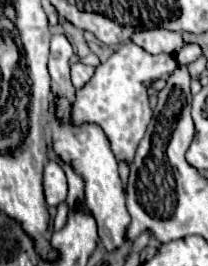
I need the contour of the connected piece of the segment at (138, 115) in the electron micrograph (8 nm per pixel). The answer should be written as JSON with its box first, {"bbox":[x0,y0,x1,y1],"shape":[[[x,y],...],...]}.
{"bbox":[72,41,178,163],"shape":[[[132,41],[122,43],[120,49],[108,57],[108,61],[96,67],[96,73],[90,79],[90,83],[86,83],[80,91],[76,91],[76,99],[72,103],[72,121],[76,125],[82,125],[86,121],[98,123],[108,135],[112,151],[118,157],[118,161],[124,159],[130,163],[152,119],[152,107],[150,107],[148,87],[144,85],[144,79],[158,79],[160,77],[156,73],[158,67],[162,69],[162,75],[166,75],[166,71],[174,71],[176,65],[178,63],[174,55],[162,55],[162,53],[150,55],[148,51],[144,51]]]}

